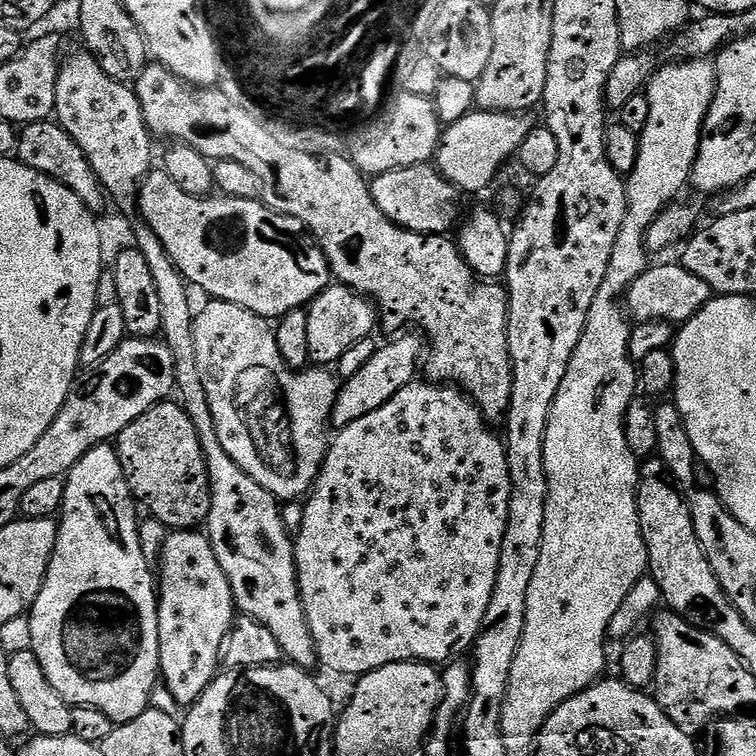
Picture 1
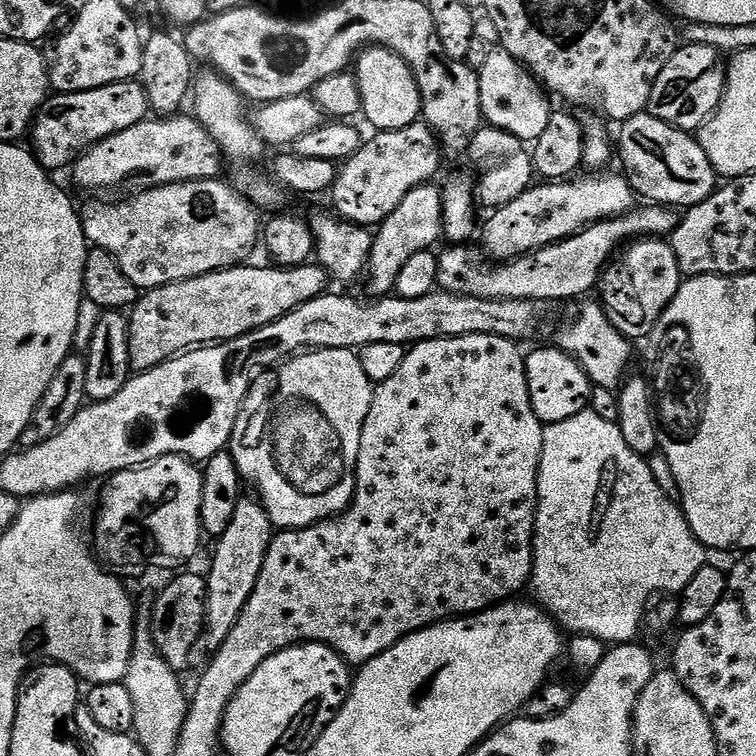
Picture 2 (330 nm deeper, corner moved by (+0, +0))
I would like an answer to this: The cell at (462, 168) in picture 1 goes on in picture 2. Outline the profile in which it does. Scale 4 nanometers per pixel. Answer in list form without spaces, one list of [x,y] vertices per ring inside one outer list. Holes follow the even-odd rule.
[[[318,262],[298,268],[248,267],[223,268],[198,278],[147,289],[128,316],[129,365],[137,373],[148,372],[181,352],[242,338],[242,334],[278,322],[278,318],[329,291],[330,277]]]

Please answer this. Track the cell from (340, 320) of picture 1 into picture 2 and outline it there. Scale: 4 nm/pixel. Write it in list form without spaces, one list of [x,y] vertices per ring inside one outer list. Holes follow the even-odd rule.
[[[429,182],[410,190],[402,198],[402,206],[390,214],[384,223],[379,225],[372,241],[372,256],[366,269],[367,279],[372,279],[372,288],[377,297],[387,296],[396,287],[396,279],[406,262],[419,252],[429,251],[437,239],[441,239],[443,226],[443,198],[441,189]]]

